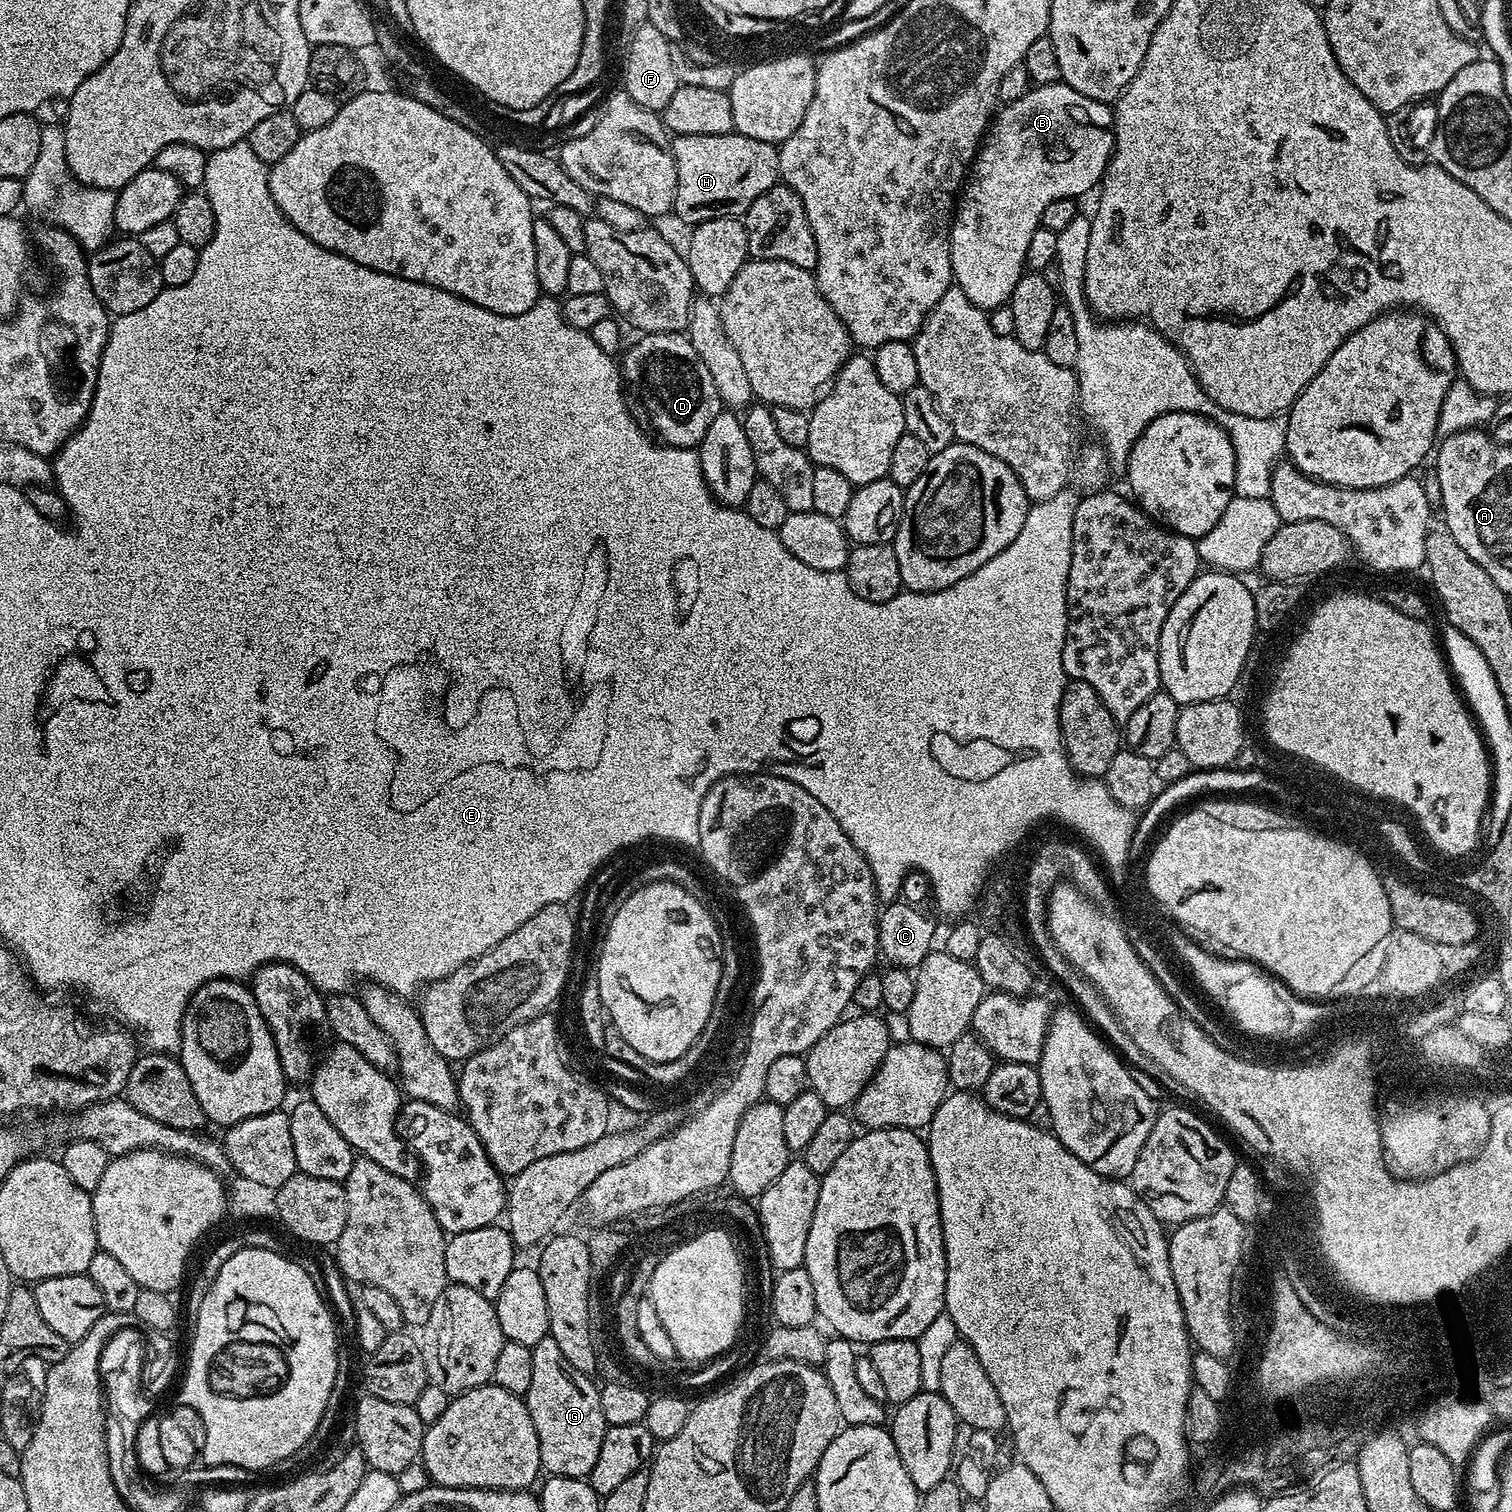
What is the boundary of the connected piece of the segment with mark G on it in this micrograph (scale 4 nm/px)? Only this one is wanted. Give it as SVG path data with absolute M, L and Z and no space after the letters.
M552 1336L542 1338L532 1349L534 1378L526 1397L528 1413L538 1430L540 1466L548 1476L587 1478L598 1462L602 1438L610 1427L602 1418L600 1388L592 1376L582 1374L562 1355Z

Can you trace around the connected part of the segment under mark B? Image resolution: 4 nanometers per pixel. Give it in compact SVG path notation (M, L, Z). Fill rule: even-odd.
M1063 82L1029 87L1028 91L1022 94L1017 101L1003 105L995 113L994 119L991 121L990 127L977 151L976 158L970 165L970 175L959 193L952 222L952 278L955 287L960 288L962 294L966 294L966 298L970 298L970 302L974 302L974 306L991 310L1005 307L1011 301L1014 286L1026 272L1024 251L1030 242L1030 238L1034 235L1034 230L1042 227L1040 219L1042 214L1046 214L1046 206L1050 206L1050 202L1054 202L1058 198L1081 198L1080 196L1086 195L1091 188L1093 191L1103 180L1108 162L1112 159L1112 147L1116 141L1113 124L1114 112L1107 103L1086 98L1075 92L1069 84Z

